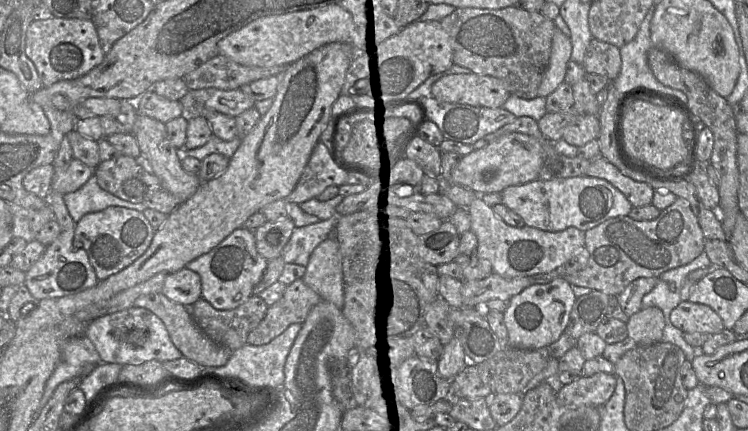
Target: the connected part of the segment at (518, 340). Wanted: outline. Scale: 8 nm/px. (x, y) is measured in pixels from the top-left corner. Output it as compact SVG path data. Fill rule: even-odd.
M560 277L525 288L509 300L509 305L503 312L508 331L507 345L522 349L549 347L565 332L575 300L572 285Z

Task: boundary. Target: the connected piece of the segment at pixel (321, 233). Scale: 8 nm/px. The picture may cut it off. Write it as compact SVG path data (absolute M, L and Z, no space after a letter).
M335 213L328 220L293 229L291 237L283 249L282 258L285 263L292 263L306 268L313 250L328 237L333 235L335 219L341 216Z

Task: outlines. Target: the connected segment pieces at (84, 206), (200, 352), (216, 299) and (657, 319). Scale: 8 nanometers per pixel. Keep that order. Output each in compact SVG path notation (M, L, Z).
M94 175L81 188L64 194L63 198L75 224L84 215L104 210L110 206L124 207L139 212L143 212L146 209L142 202L128 202L102 190Z
M162 293L148 294L138 297L133 307L145 308L164 323L175 347L182 355L200 366L220 367L226 364L231 351L212 341L197 325L195 319L186 312L183 305L171 301Z
M241 227L234 230L208 253L187 263L185 268L201 278L201 297L217 310L232 310L253 295L254 287L261 280L268 261L256 249L252 231Z
M657 307L641 308L626 322L628 337L638 345L650 345L662 340L664 315Z

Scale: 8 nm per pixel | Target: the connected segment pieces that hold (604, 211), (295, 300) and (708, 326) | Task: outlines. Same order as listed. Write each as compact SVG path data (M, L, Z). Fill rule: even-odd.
M578 176L565 179L541 180L509 186L501 192L502 204L519 215L525 225L548 232L559 232L575 227L583 232L602 222L619 216L628 216L631 203L606 180Z
M297 279L286 286L283 296L267 312L259 325L249 333L247 344L264 345L282 334L292 324L302 324L310 310L322 298Z
M681 301L670 313L670 321L683 333L717 334L725 327L719 315L709 306Z

